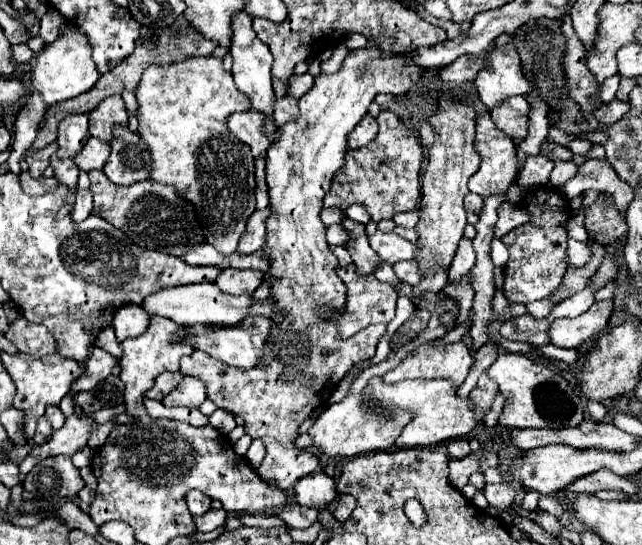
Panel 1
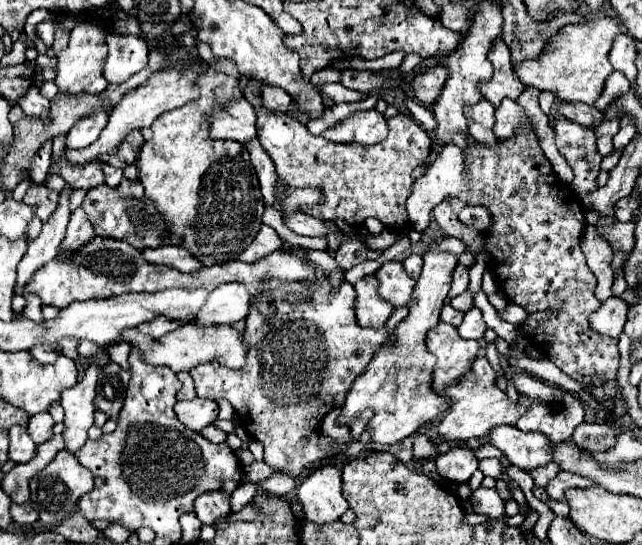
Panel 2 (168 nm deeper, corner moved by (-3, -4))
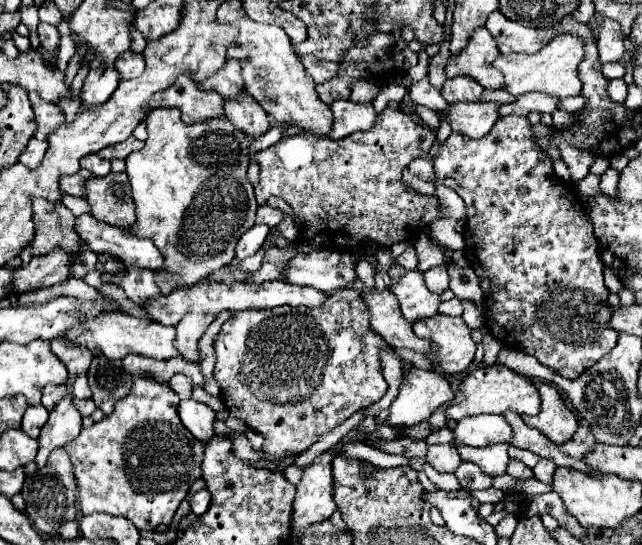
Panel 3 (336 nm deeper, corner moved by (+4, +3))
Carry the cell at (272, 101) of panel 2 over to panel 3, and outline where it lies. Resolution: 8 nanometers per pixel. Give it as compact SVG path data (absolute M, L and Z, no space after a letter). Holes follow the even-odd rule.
M227 60L225 66L217 72L217 76L211 76L211 80L203 82L203 90L213 90L223 98L233 98L241 94L245 90L245 82L241 76L241 62Z

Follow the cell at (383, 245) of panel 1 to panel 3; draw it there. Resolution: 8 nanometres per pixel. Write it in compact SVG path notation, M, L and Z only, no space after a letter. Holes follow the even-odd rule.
M267 204L257 208L257 224L267 224L271 228L275 228L281 220L285 220L285 212L279 208L271 208Z

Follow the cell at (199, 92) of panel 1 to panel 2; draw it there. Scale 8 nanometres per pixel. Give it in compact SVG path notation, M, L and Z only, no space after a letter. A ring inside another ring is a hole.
M210 69L198 79L198 87L202 93L198 101L192 101L170 113L162 113L152 123L154 137L144 143L136 167L138 181L142 181L146 197L154 201L158 213L164 215L166 225L170 227L170 243L190 251L190 255L198 257L198 261L202 261L204 267L212 267L216 263L236 259L236 255L240 255L252 243L254 235L262 227L264 199L246 147L242 147L240 143L218 143L212 141L208 135L208 117L212 107L216 103L230 101L230 95L240 95L238 81L234 77Z

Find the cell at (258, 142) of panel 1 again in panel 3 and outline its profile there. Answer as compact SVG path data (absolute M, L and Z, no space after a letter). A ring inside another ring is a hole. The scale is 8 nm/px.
M179 76L171 88L155 94L155 100L151 100L151 110L159 106L179 108L185 124L207 122L225 116L223 98L215 92L203 92L197 84L191 84L187 76Z

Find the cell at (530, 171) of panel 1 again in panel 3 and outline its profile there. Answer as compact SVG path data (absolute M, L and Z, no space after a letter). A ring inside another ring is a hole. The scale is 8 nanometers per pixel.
M479 102L479 104L451 104L445 112L449 116L451 128L463 132L469 138L483 138L499 118L497 102Z

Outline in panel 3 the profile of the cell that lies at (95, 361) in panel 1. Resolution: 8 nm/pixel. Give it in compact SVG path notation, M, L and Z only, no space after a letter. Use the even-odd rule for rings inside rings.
M67 394L65 398L61 398L55 408L49 414L47 424L43 426L43 432L39 436L39 452L37 452L37 466L43 468L43 464L47 464L47 456L51 454L51 450L65 446L67 442L75 440L81 432L81 412L77 410L73 396Z

